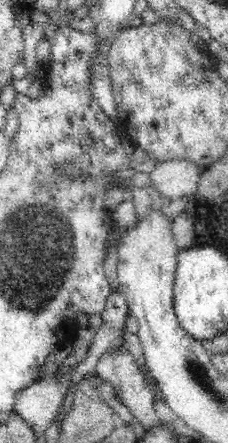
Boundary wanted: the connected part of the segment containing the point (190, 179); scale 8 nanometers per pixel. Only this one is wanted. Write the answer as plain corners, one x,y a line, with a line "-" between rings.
185,159
162,161
149,173
150,185
168,199
190,197
197,194
202,171
202,167

